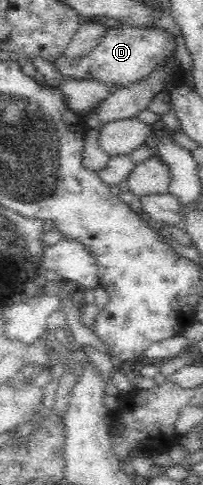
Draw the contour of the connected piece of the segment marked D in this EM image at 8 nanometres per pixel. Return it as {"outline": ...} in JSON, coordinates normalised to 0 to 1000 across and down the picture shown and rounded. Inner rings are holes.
{"outline":[[[591,52],[537,56],[507,80],[429,113],[340,120],[310,107],[246,130],[300,159],[478,163],[537,179],[557,173],[621,177],[714,159],[813,120],[862,115],[862,97],[862,76],[793,58]]]}

